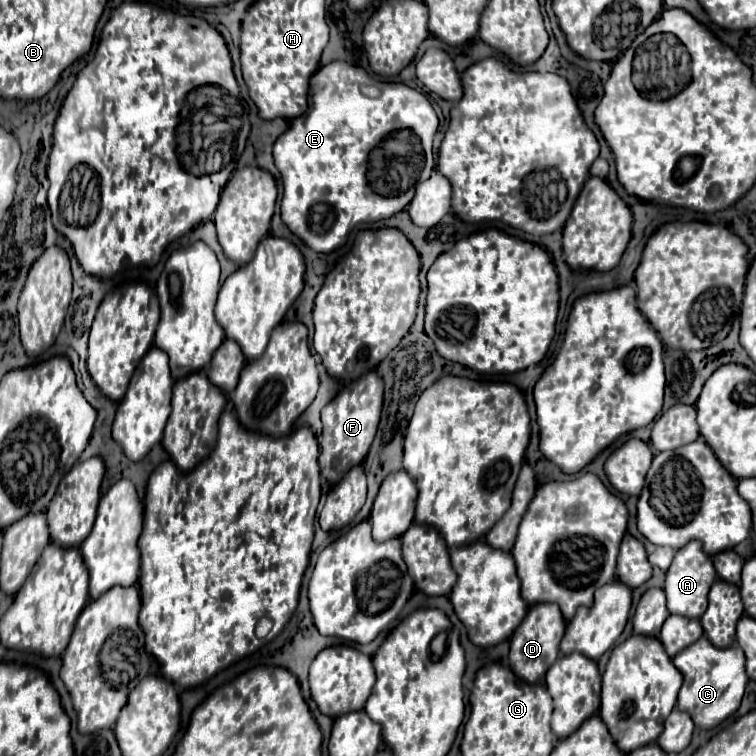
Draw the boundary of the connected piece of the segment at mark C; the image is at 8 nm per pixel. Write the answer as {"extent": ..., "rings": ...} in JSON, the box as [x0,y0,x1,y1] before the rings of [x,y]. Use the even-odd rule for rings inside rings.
{"extent":[672,636,748,728],"rings":[[[702,636],[694,644],[678,652],[672,662],[684,674],[684,684],[678,694],[678,708],[688,712],[698,728],[714,728],[738,710],[748,682],[744,652],[740,646],[716,648],[706,636]]]}

